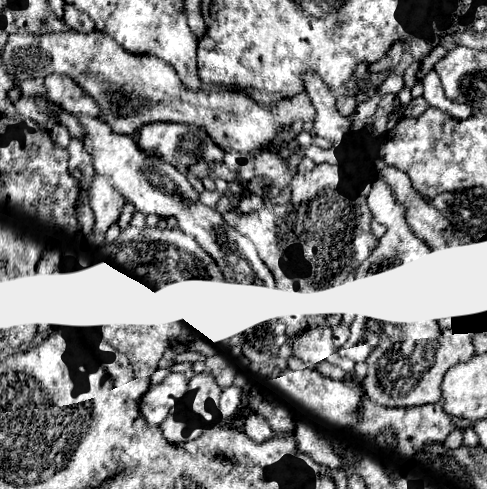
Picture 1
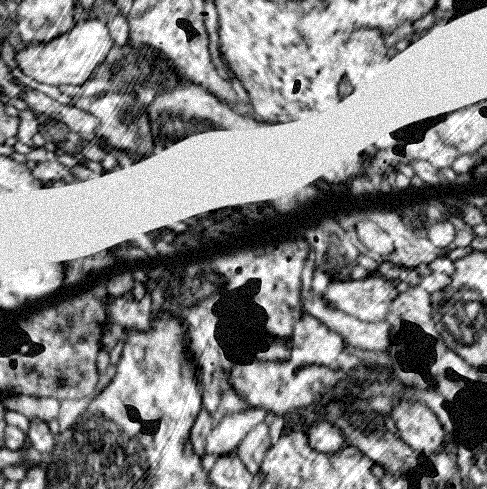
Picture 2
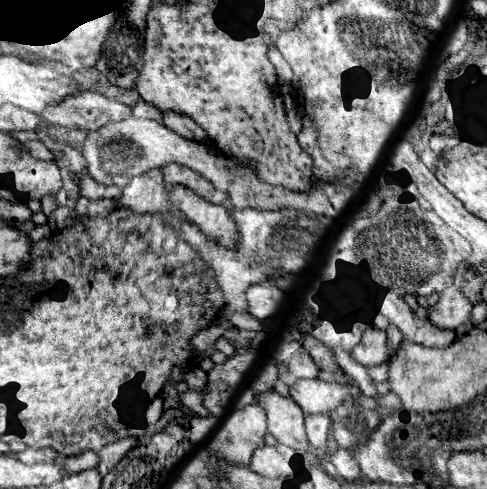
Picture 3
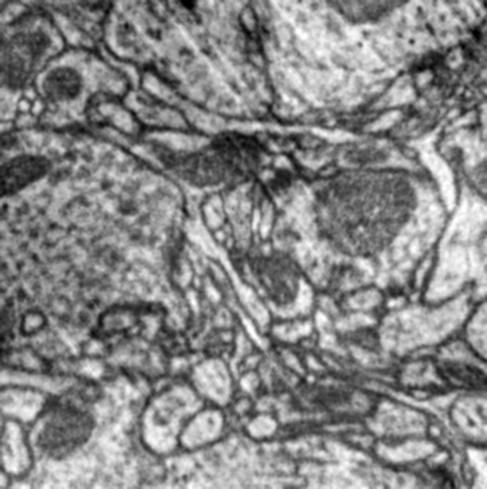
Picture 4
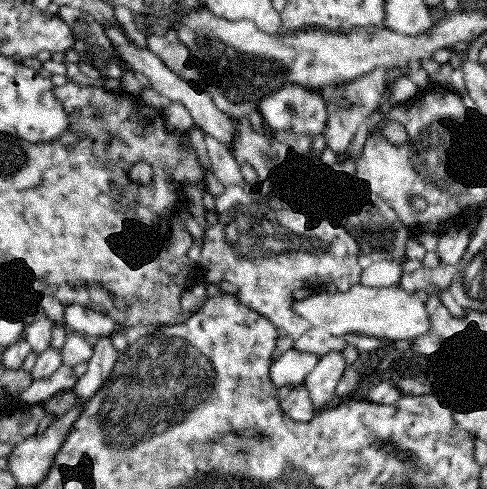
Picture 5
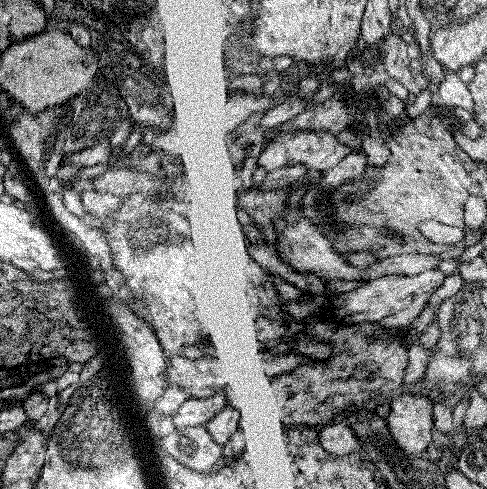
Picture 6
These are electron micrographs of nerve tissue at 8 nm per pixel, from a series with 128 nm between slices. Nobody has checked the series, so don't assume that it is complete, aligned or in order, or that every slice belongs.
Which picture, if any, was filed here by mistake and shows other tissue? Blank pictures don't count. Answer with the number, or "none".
none

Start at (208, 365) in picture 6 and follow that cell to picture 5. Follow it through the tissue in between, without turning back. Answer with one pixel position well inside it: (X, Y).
(392, 314)

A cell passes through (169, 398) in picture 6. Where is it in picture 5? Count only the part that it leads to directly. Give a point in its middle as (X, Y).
(318, 340)

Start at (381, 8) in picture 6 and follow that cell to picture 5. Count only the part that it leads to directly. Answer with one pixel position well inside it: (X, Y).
(408, 15)

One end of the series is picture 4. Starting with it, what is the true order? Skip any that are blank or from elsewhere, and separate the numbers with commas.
4, 3, 1, 5, 2, 6

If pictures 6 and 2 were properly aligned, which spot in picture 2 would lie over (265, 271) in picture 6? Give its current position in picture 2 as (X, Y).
(266, 271)

